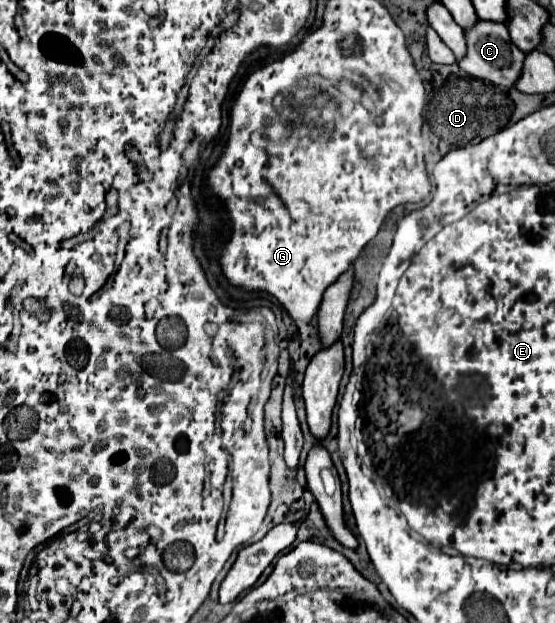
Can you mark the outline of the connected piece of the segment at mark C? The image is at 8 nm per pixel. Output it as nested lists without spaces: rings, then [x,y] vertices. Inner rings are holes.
[[[477,18],[477,24],[473,24],[473,28],[465,28],[465,42],[467,52],[461,60],[457,60],[457,66],[463,72],[467,72],[473,78],[495,82],[503,88],[513,88],[513,82],[521,74],[523,52],[511,42],[505,24],[493,24],[493,20]]]

